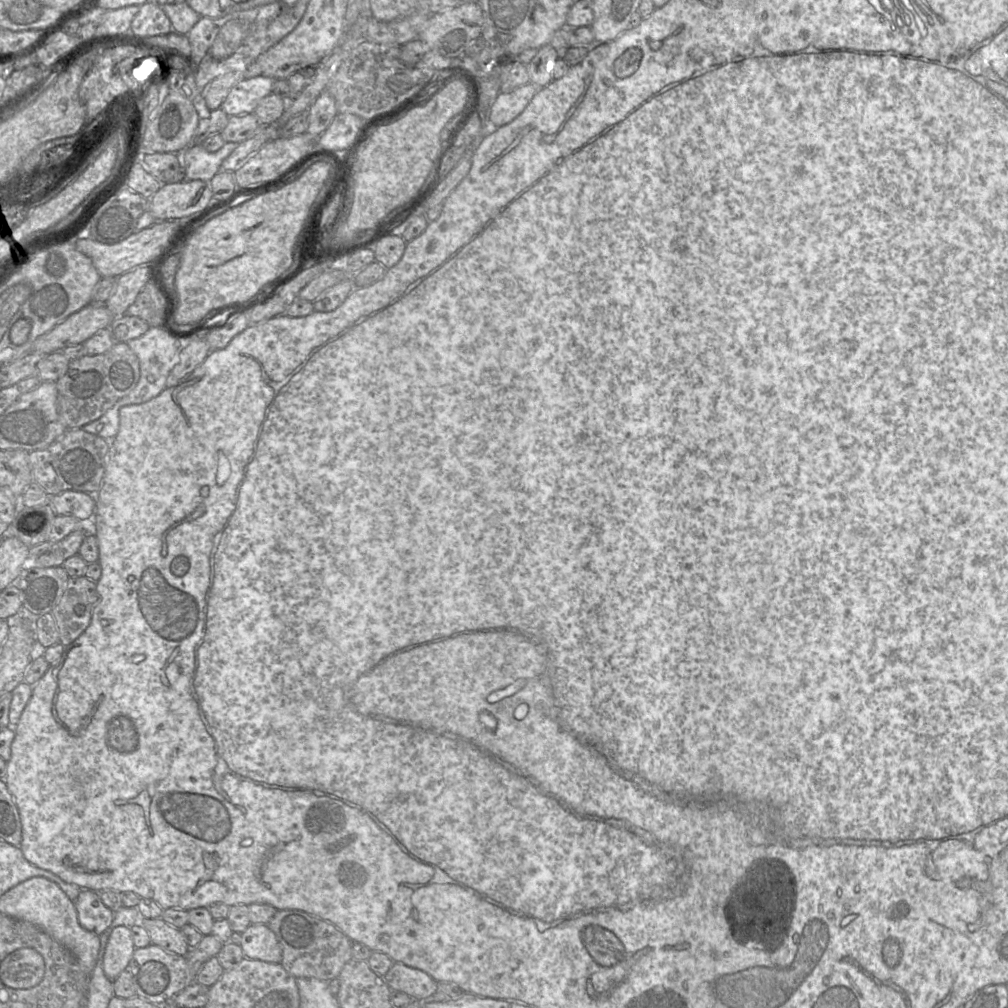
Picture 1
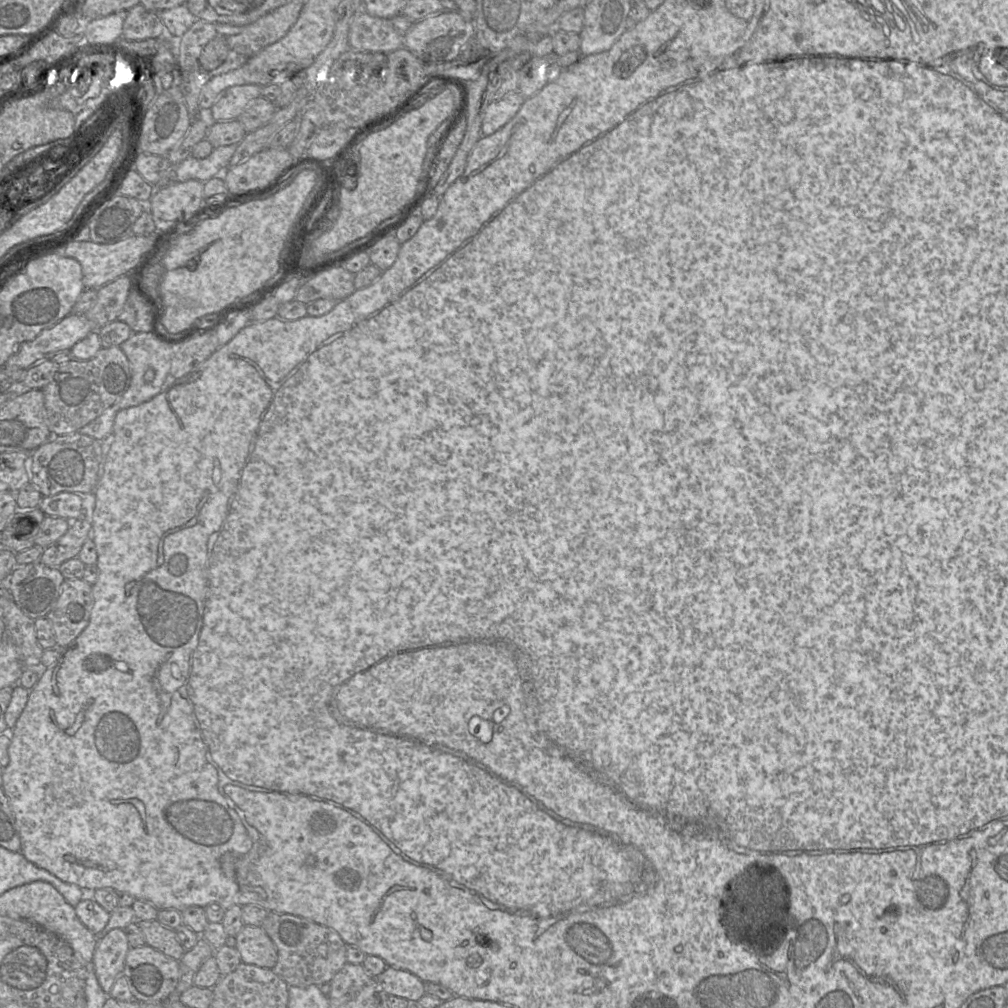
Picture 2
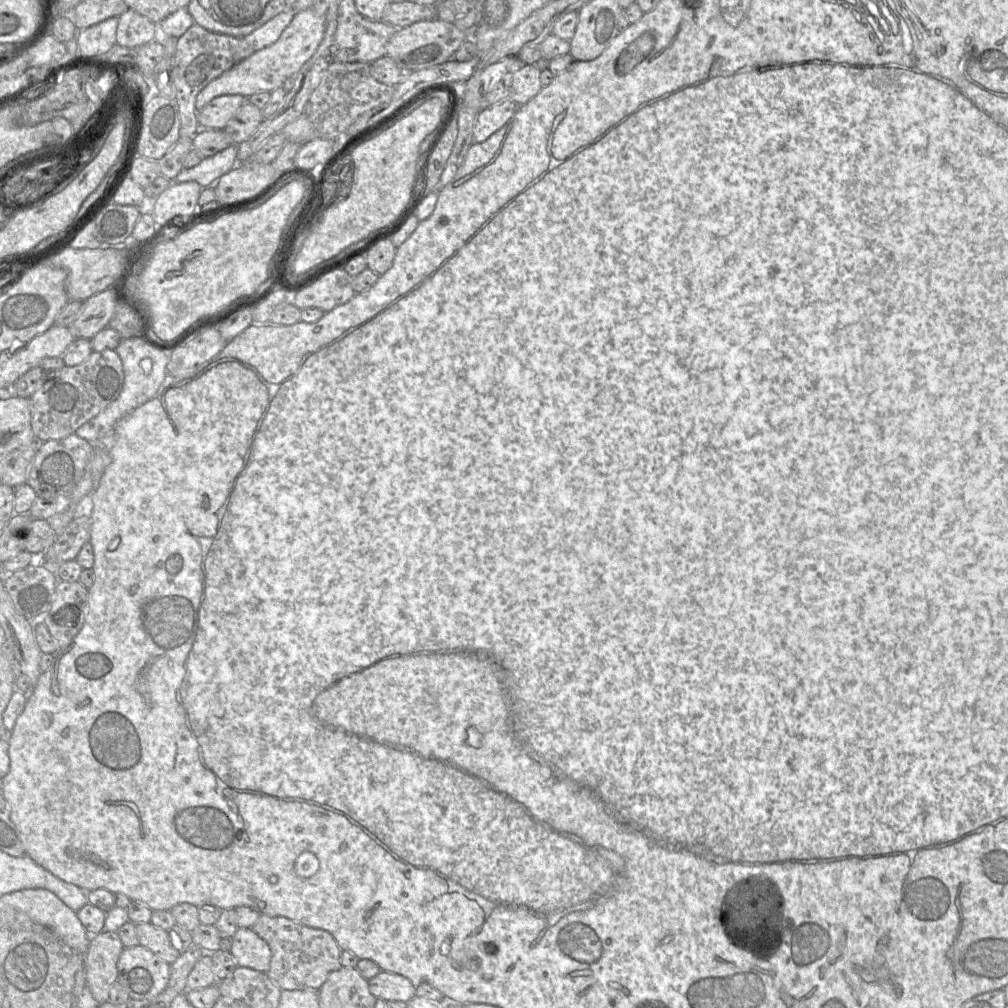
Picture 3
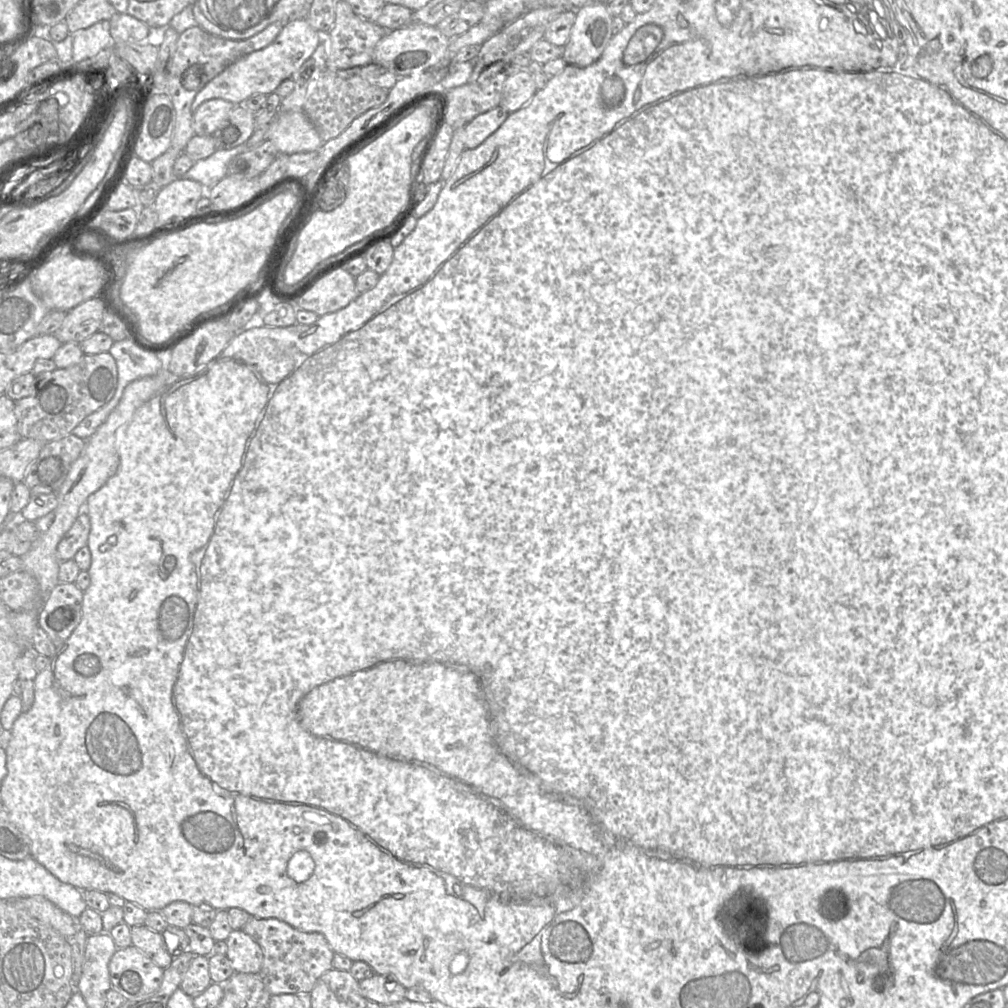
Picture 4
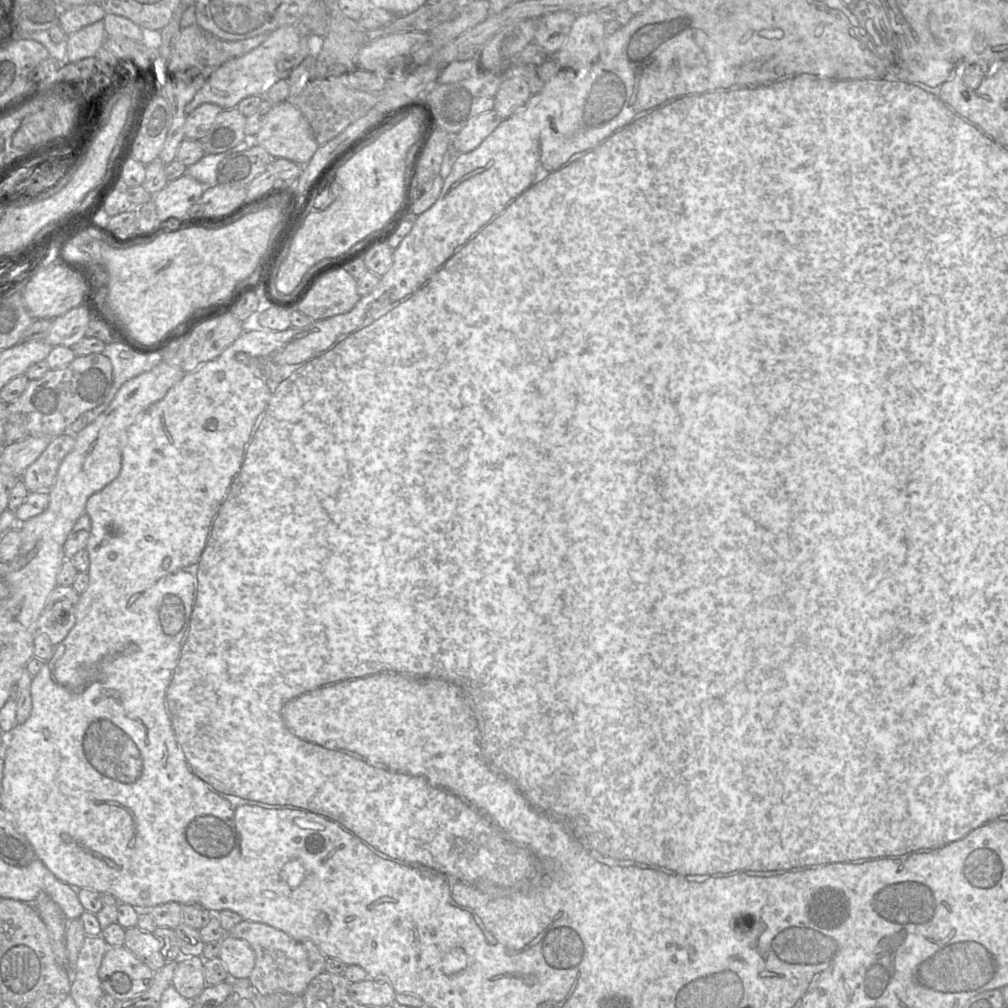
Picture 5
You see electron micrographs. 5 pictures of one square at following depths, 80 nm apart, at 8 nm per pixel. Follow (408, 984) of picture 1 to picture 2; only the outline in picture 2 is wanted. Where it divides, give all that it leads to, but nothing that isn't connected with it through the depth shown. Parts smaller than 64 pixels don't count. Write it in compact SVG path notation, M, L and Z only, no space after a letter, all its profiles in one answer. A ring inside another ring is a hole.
M388 966L374 977L378 985L388 994L417 1002L426 992L424 982L415 974Z

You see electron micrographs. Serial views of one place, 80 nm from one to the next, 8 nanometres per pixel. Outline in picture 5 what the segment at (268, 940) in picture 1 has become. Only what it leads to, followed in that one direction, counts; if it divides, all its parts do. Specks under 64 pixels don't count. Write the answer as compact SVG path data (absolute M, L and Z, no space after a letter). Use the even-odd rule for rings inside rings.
M226 935L222 939L219 956L231 980L249 978L255 966L255 952L244 939Z

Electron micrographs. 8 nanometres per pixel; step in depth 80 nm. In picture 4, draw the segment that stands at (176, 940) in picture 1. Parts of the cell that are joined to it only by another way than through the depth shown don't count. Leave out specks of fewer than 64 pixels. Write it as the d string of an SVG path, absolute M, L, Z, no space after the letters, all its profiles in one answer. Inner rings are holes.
M145 925L131 927L132 945L146 954L157 966L166 969L173 961L173 956L166 949L164 938L160 932Z

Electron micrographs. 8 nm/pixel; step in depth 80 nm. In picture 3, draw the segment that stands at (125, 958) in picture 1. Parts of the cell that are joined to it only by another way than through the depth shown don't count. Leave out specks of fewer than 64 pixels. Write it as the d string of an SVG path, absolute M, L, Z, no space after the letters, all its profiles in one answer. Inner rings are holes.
M117 932L91 935L84 957L85 978L86 986L99 1004L108 1001L110 988L117 981L117 961L123 949Z

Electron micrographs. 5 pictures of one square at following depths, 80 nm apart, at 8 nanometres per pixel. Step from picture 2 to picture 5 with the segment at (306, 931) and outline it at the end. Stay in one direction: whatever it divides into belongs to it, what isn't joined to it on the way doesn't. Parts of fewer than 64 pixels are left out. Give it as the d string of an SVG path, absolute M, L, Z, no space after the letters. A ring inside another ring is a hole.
M246 920L236 924L227 934L246 940L255 952L255 966L248 979L256 989L257 996L268 996L274 993L303 995L311 980L325 972L328 957L312 940L298 941L267 924Z

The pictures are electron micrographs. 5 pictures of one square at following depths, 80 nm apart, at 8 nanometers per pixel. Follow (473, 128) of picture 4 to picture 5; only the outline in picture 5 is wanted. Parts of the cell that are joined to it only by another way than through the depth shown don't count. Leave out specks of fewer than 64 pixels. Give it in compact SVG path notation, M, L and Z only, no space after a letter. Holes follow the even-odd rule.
M494 109L474 116L455 136L452 136L452 148L457 153L472 151L502 120Z

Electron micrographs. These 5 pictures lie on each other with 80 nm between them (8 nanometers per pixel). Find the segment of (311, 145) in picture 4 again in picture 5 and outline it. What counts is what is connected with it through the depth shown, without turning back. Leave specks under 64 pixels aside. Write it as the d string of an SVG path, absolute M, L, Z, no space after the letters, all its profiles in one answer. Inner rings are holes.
M292 99L273 105L263 125L251 140L263 147L273 158L288 159L299 165L306 165L319 146L310 124Z

